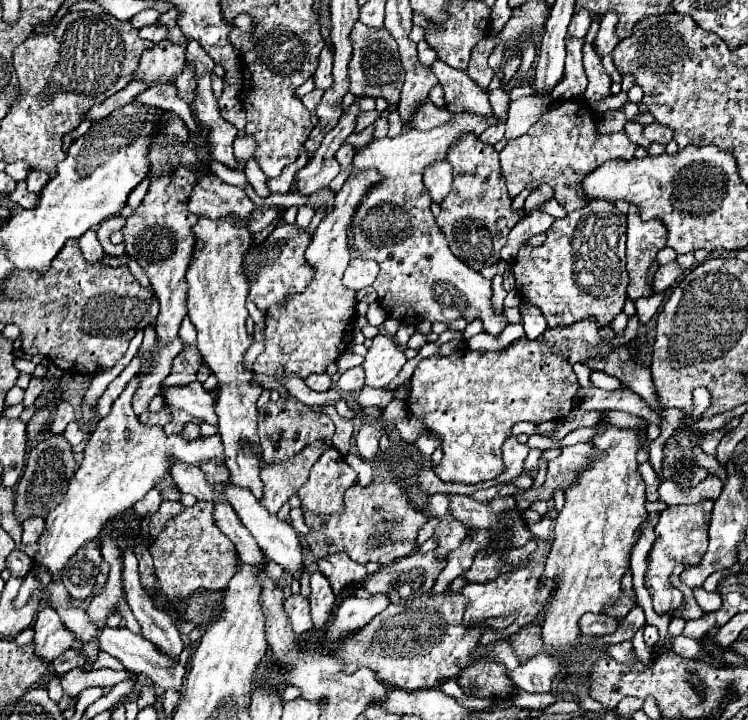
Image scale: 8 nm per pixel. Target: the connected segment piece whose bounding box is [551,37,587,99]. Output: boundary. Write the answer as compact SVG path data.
M567 37L565 43L567 43L565 73L563 73L563 79L551 91L553 99L569 99L573 95L585 93L585 89L587 89L587 77L585 77L585 69L583 69L583 61L581 61L583 41Z

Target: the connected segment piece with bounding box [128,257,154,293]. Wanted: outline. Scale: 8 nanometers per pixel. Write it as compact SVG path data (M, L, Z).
M131 257L128 261L128 269L143 287L145 287L150 293L154 293L154 290L145 272L143 271L143 269L141 269L137 261L135 261L135 259L131 259Z

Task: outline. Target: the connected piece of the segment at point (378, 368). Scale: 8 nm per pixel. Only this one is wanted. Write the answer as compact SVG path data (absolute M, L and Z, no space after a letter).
M379 333L367 349L365 361L361 365L365 369L365 385L385 387L399 375L405 361L407 359L403 355L403 349L391 337Z

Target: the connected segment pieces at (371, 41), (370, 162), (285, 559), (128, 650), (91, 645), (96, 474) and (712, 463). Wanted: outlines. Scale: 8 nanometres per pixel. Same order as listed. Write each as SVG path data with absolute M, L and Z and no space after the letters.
M363 23L353 25L353 33L349 35L349 41L353 45L353 57L349 61L349 89L353 95L361 97L383 97L391 105L399 103L399 93L403 85L405 71L401 69L397 41L393 41L393 35L387 29L371 29Z
M455 113L449 127L443 125L431 131L407 129L393 139L375 139L353 155L351 173L375 169L383 179L369 189L369 195L363 197L361 207L353 213L349 237L353 239L359 257L379 263L381 273L373 283L377 301L389 317L399 319L405 325L419 325L423 321L455 321L459 317L473 321L479 317L483 321L483 329L491 335L501 333L507 325L501 311L491 307L491 281L469 269L469 265L451 253L445 235L437 229L435 217L429 209L431 197L423 185L423 167L427 163L445 159L447 149L463 133L473 131L475 135L481 135L495 123L499 123L497 117L483 119L473 113Z
M227 483L223 487L223 493L219 495L219 501L229 501L229 505L235 509L235 513L243 521L243 525L253 533L255 541L261 545L261 549L265 551L265 555L271 561L281 563L293 577L301 577L301 569L303 569L301 545L299 545L297 531L289 523L279 521L275 515L269 515L267 509L257 501L257 497L253 497L253 493L249 493L249 489L241 489L241 487L233 485L233 483Z
M105 627L101 637L99 637L99 647L101 647L101 651L117 657L125 665L125 669L129 669L133 673L145 673L149 679L153 679L155 685L159 685L163 689L177 689L177 691L181 691L183 677L185 677L185 665L179 659L173 659L171 655L163 653L157 645L147 641L143 635L135 635L129 629Z
M77 639L79 643L81 643L81 649L77 651L81 657L85 657L85 665L81 665L81 669L83 671L91 671L93 669L93 663L95 663L95 659L97 659L97 655L99 655L99 649L97 649L97 641L81 641L81 639Z
M139 375L133 377L123 389L123 393L115 399L111 413L95 423L83 463L71 477L63 501L45 519L45 531L39 539L35 565L25 575L19 595L13 599L13 607L27 605L33 593L45 589L45 585L41 585L41 579L37 577L39 569L45 569L51 577L55 577L85 541L99 537L107 521L123 515L135 505L135 501L145 497L149 489L169 479L169 465L173 465L173 461L201 465L209 459L223 459L219 433L209 437L201 435L193 441L185 441L181 433L167 435L163 427L149 427L139 423L137 415L131 411L131 397L137 391L137 381Z
M695 448L694 455L698 466L707 469L708 472L714 475L717 475L721 481L723 481L723 484L725 484L725 481L727 481L726 469L719 465L714 455L705 453L701 448Z

